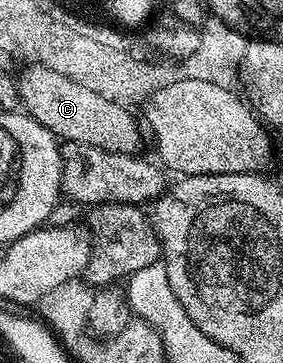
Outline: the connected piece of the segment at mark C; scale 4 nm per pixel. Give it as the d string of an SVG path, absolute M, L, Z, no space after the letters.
M29 63L29 66L27 66L26 69L22 71L21 77L19 73L19 76L16 78L16 83L17 90L21 96L20 108L24 110L28 116L34 117L34 119L38 121L41 126L43 126L47 131L51 131L53 136L60 139L62 142L74 141L74 146L77 147L88 147L90 149L101 149L103 151L111 151L112 153L127 153L130 155L136 154L138 150L140 150L137 148L139 148L141 145L141 133L143 137L142 126L139 124L138 118L136 121L136 119L133 118L127 110L125 110L128 108L126 108L122 102L112 101L111 99L103 99L103 95L95 95L95 91L90 91L88 87L83 87L79 83L75 83L71 79L67 79L67 75L59 75L59 71L51 71L46 65L39 65L36 63Z

